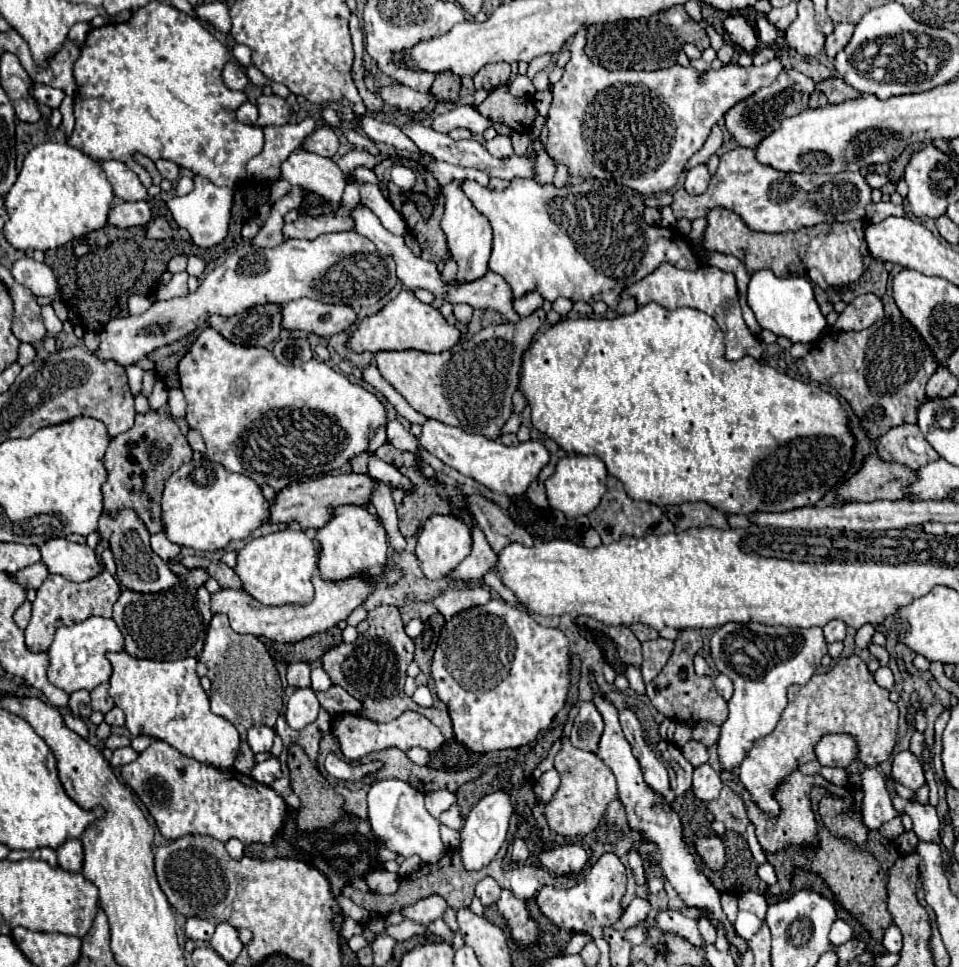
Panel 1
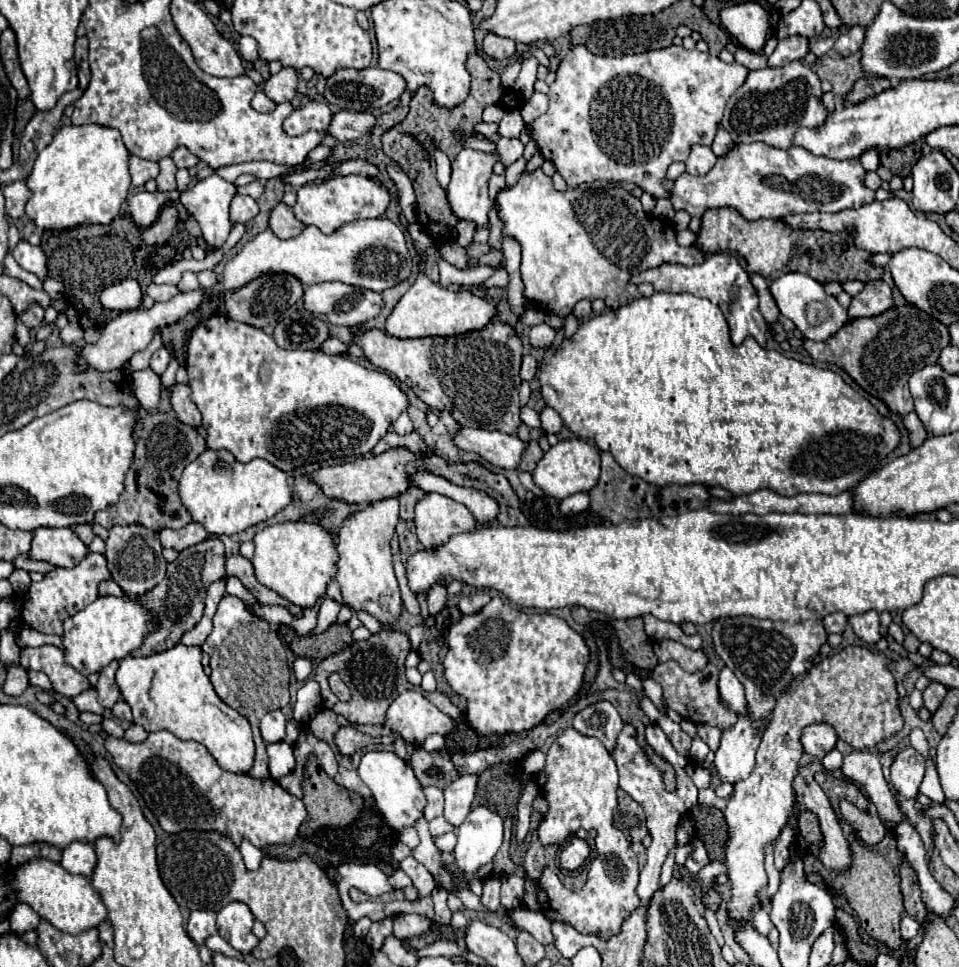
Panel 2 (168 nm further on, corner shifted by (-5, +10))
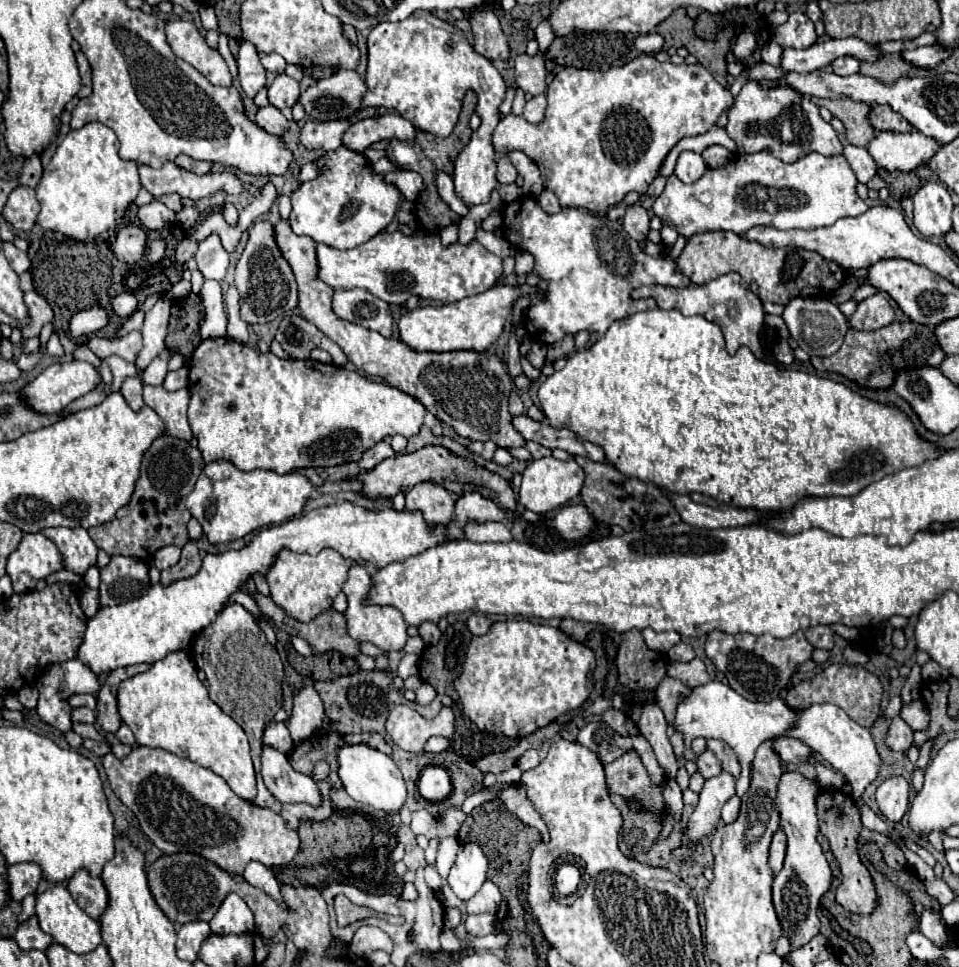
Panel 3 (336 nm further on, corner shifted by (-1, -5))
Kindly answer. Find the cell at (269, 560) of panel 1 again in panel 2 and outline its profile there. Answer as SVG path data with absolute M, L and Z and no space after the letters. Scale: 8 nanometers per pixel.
M283 522L267 526L255 534L253 542L255 556L251 562L255 566L257 580L301 608L315 606L317 600L325 596L329 580L337 576L337 544L319 524Z

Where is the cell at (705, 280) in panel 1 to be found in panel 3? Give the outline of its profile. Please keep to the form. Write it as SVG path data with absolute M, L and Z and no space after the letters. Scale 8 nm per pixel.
M725 273L709 283L703 285L689 285L685 289L677 287L661 287L661 285L647 285L639 287L631 293L633 299L647 299L653 297L661 309L679 309L683 315L703 315L705 319L717 323L727 341L727 353L735 355L741 345L747 345L755 357L763 357L759 331L763 327L763 309L761 301L755 293L741 285L741 277L737 273Z

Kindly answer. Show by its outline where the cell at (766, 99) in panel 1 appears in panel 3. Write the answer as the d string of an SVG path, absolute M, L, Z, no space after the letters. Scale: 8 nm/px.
M747 81L727 119L725 131L735 141L739 155L769 151L785 163L795 163L813 151L821 155L841 155L843 151L837 133L819 115L819 107L809 97L793 91L793 87L785 87L785 83L765 89L757 81Z

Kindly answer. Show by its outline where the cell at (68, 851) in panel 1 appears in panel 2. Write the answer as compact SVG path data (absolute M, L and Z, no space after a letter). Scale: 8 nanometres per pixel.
M73 842L63 850L61 866L71 872L71 874L81 874L91 878L95 866L97 866L97 854L93 844L83 844L83 842Z

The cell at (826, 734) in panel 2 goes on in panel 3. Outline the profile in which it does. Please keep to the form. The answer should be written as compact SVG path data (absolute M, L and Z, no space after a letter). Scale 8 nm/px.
M777 737L775 739L775 751L779 753L783 763L809 763L809 755L813 755L811 747L805 747L801 739L793 737Z

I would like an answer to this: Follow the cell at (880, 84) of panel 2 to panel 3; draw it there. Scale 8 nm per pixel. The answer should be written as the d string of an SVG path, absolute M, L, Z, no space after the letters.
M873 105L867 119L877 131L899 131L899 133L911 131L909 121L897 115L897 111L893 111L889 105Z

